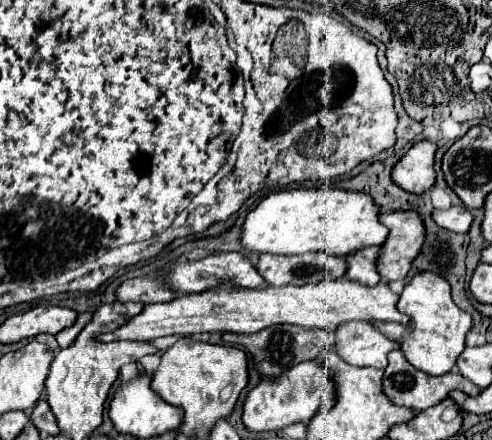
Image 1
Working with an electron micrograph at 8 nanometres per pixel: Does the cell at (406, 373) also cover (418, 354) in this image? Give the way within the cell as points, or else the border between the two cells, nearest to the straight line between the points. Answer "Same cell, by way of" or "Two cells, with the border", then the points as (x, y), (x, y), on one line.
Two cells, with the border (399, 348), (413, 367), (417, 367), (417, 369), (429, 375), (439, 376), (455, 371)

